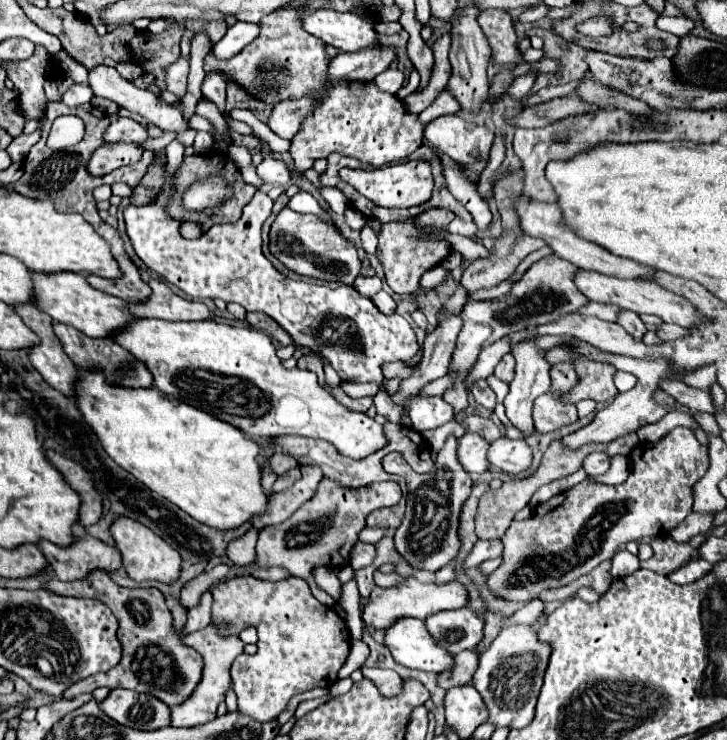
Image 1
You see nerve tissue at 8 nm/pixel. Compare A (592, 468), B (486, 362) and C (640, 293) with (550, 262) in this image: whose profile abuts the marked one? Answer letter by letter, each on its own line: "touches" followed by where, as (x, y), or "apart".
A: apart
B: touches (477, 357)
C: touches (576, 286)

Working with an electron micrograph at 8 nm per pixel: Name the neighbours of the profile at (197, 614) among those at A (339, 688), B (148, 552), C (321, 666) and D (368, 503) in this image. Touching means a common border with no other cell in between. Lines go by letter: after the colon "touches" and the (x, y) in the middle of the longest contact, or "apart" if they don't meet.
A: apart
B: apart
C: touches (211, 605)
D: touches (198, 599)

